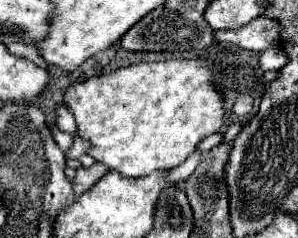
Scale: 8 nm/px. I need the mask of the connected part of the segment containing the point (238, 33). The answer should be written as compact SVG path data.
M258 16L256 22L250 22L238 30L218 30L214 32L216 42L234 42L246 50L266 50L268 46L280 44L280 24L276 20Z

